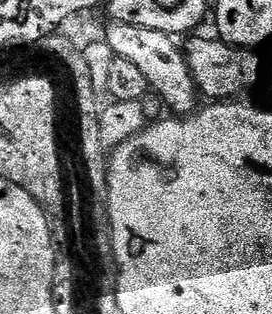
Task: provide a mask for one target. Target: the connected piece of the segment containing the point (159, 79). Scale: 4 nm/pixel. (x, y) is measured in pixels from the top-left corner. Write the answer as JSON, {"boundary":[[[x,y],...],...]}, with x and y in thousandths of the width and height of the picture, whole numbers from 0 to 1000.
{"boundary":[[[408,70],[382,108],[382,127],[419,159],[423,178],[485,194],[529,232],[551,264],[555,293],[585,290],[596,315],[640,360],[699,360],[735,315],[713,271],[713,239],[684,191],[673,153],[647,140],[643,115],[607,111],[574,92],[515,92],[515,80],[456,80]]]}

